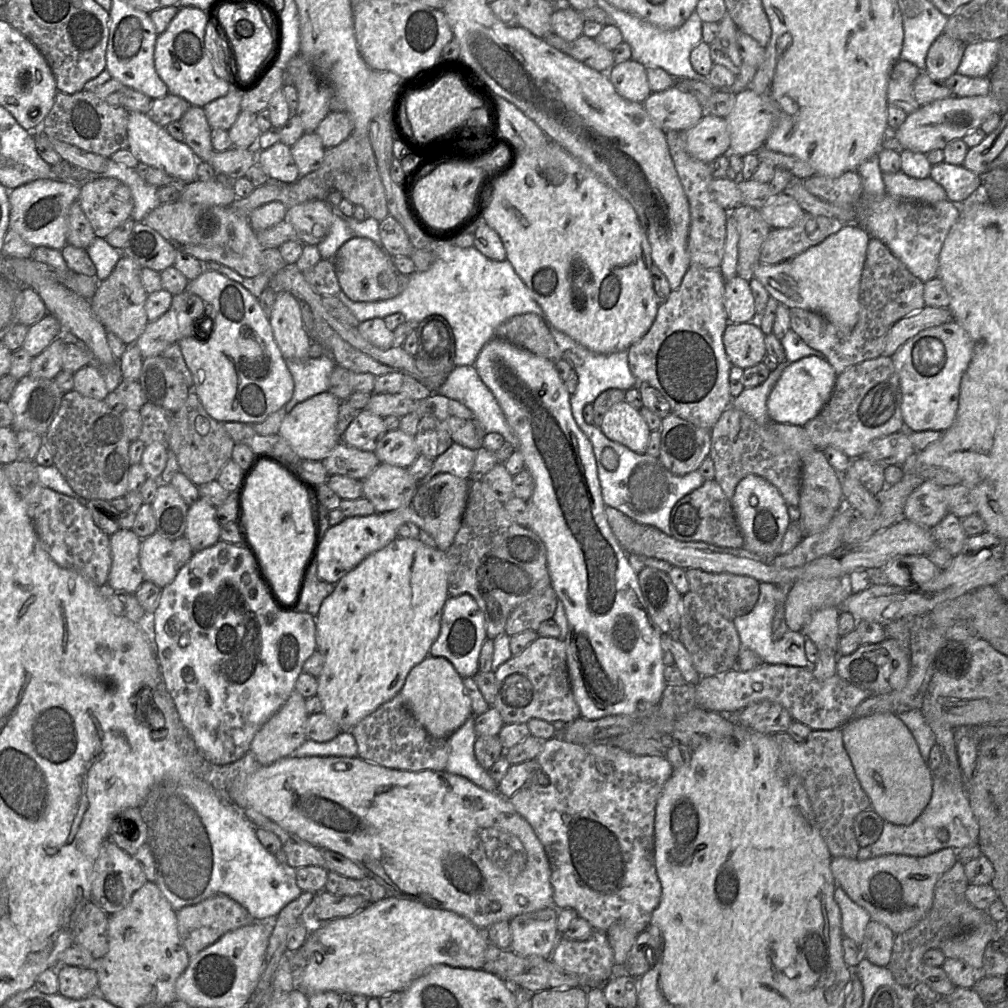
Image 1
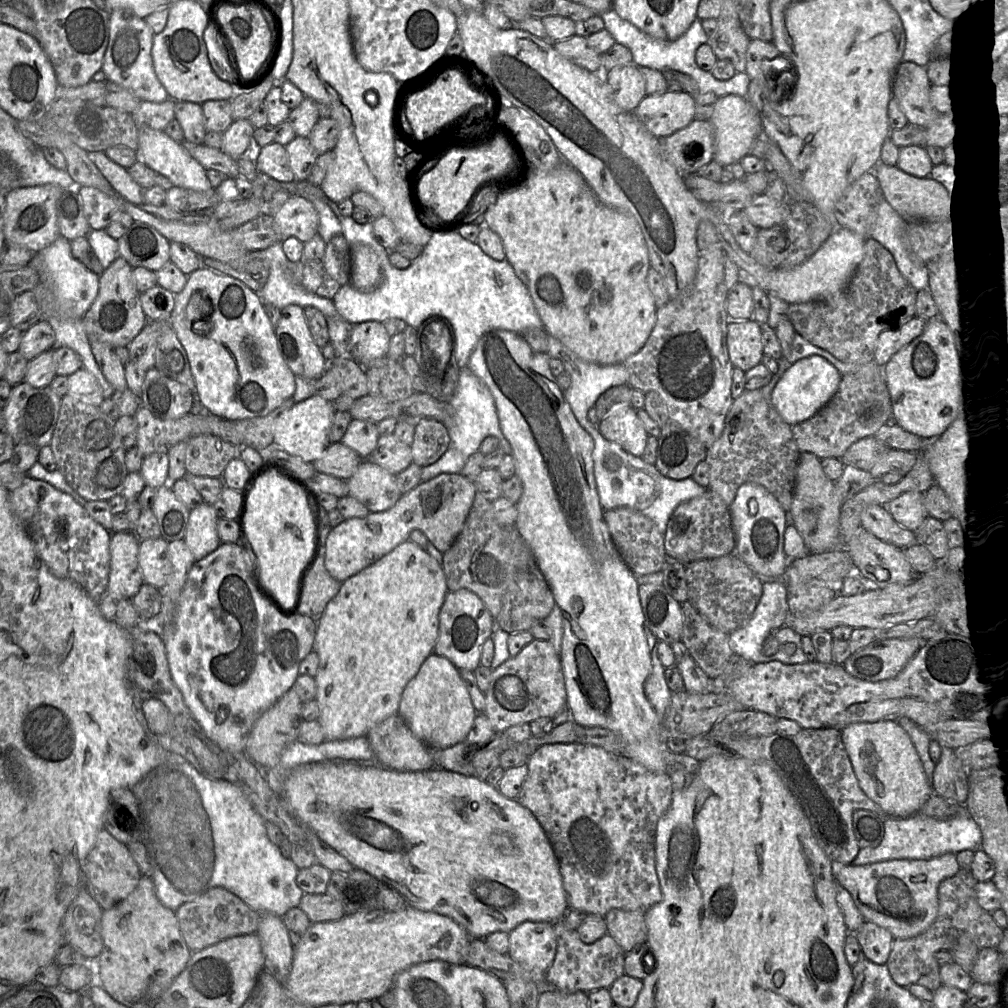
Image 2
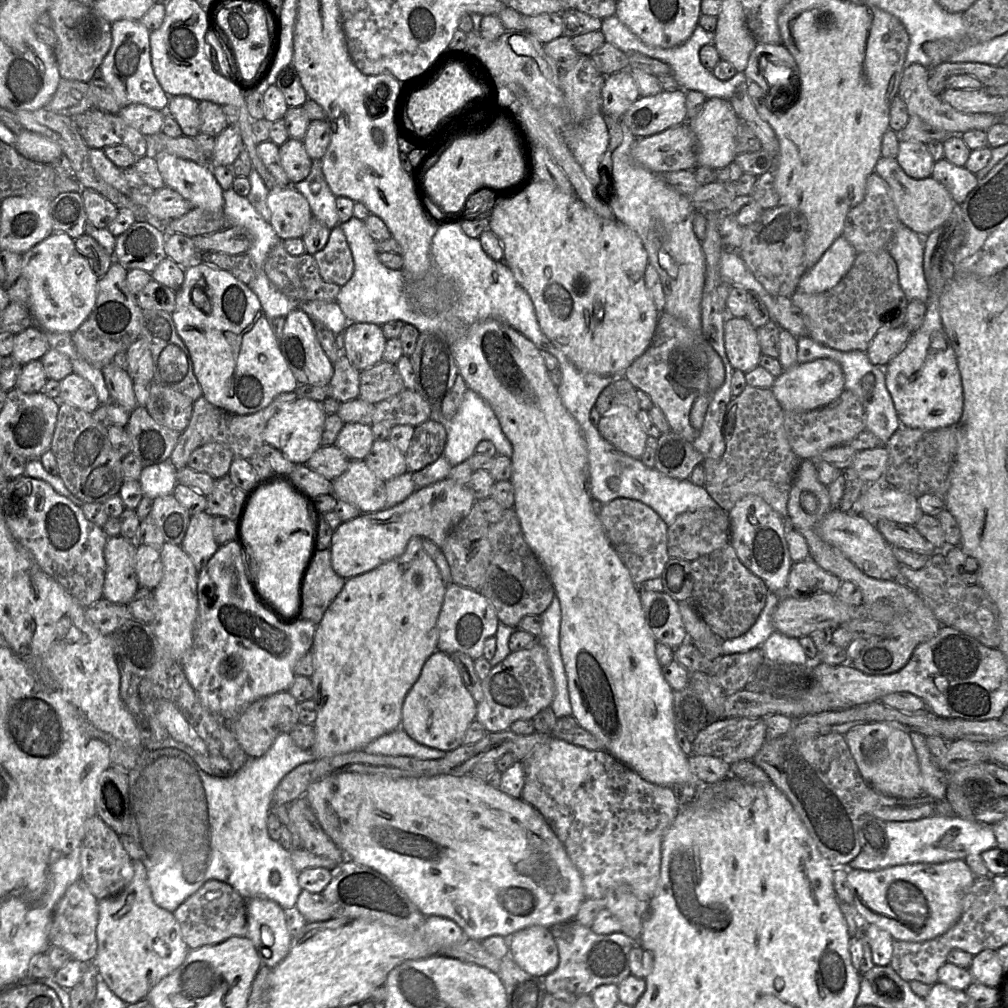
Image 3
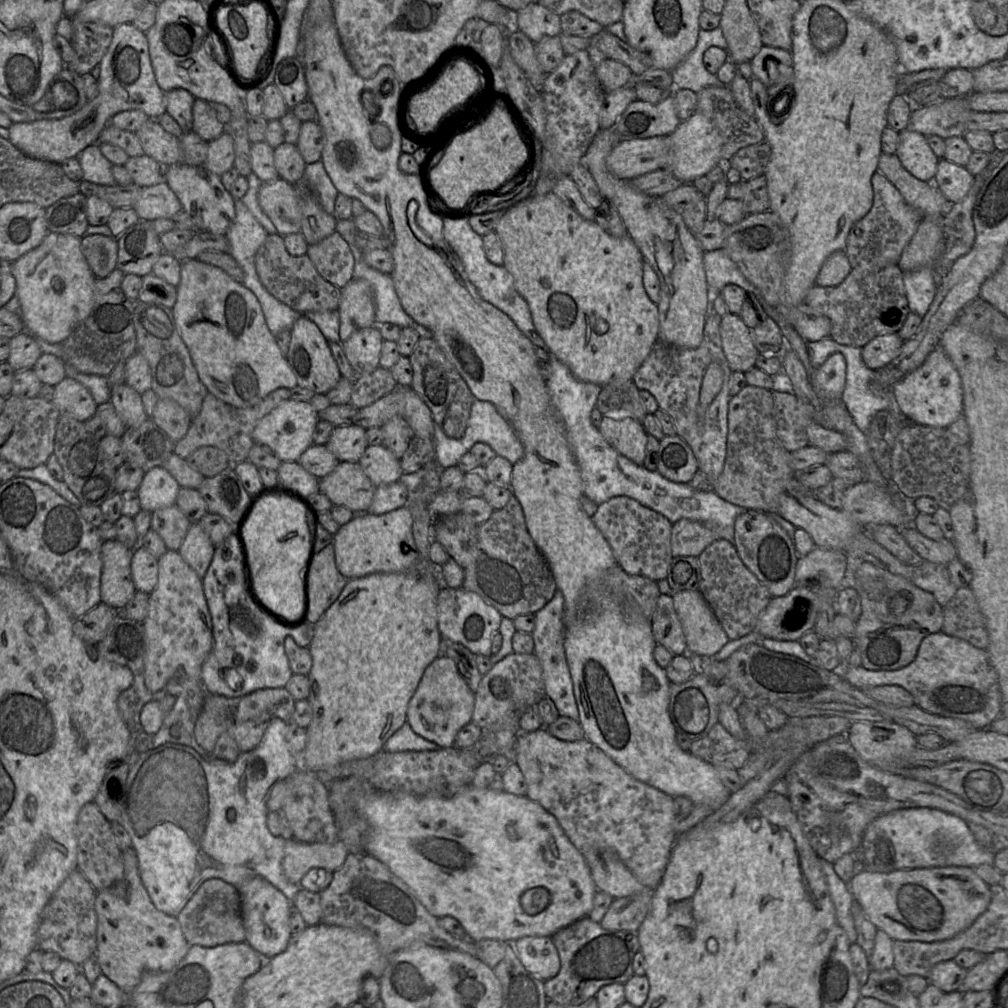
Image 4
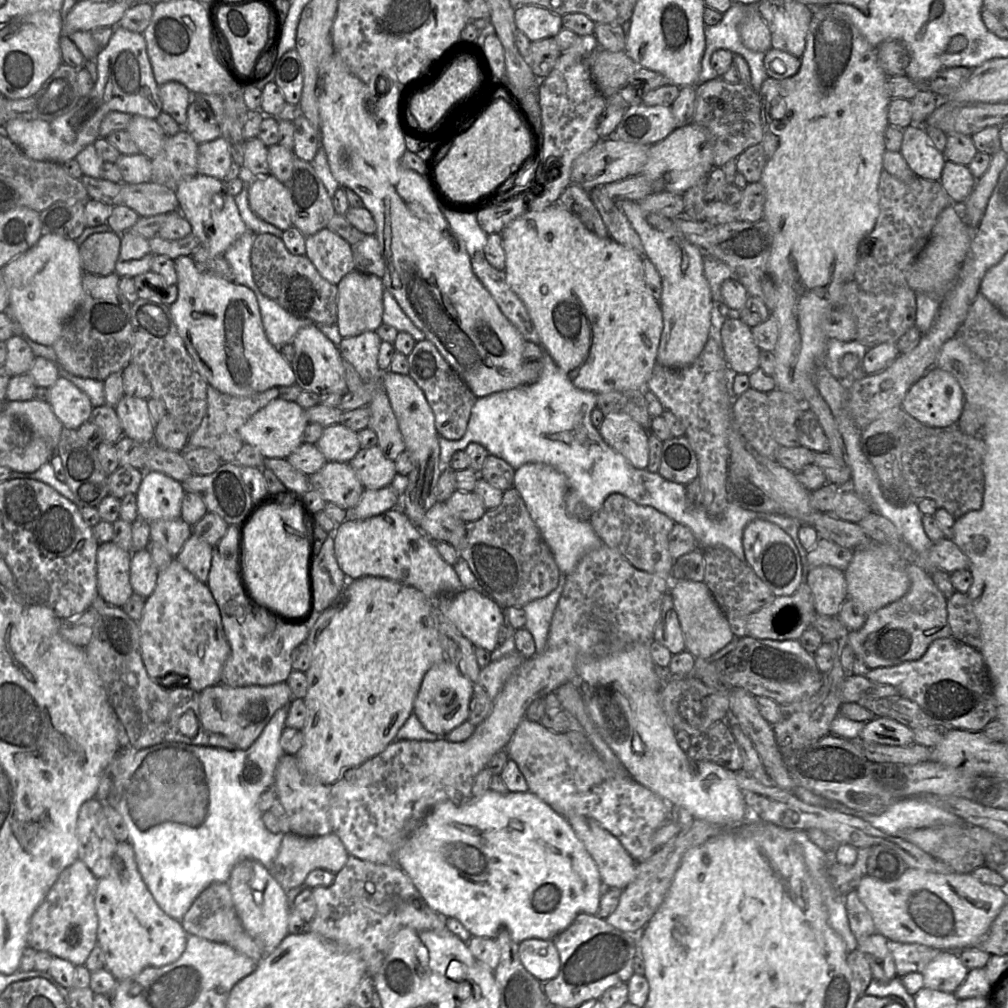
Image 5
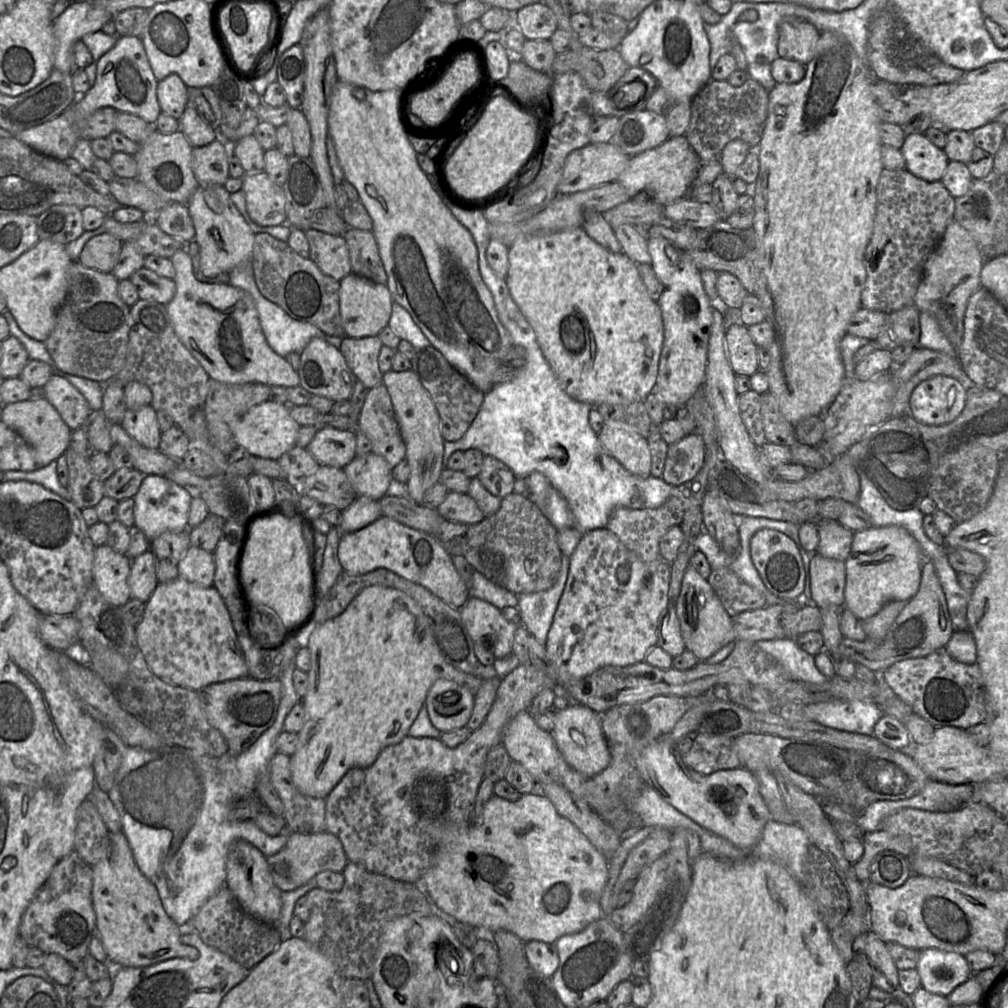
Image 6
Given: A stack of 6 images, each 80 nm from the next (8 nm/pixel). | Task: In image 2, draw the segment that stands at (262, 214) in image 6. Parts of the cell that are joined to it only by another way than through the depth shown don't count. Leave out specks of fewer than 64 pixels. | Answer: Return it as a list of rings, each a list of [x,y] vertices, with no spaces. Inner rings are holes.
[[[290,196],[273,218],[282,240],[294,237],[305,244],[318,234],[318,213],[314,205],[303,197]]]

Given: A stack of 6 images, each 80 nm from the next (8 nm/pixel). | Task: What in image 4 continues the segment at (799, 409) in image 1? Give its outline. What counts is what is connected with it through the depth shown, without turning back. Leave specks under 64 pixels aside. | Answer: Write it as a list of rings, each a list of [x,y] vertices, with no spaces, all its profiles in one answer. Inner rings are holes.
[[[836,353],[831,355],[820,367],[809,372],[811,384],[823,401],[841,399],[846,385],[846,370],[845,357]]]

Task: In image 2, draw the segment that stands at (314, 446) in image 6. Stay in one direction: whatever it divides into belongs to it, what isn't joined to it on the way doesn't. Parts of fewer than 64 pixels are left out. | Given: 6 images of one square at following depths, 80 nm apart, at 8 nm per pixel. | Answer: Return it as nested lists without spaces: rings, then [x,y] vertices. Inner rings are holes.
[[[352,419],[340,442],[354,450],[364,460],[373,452],[379,437],[376,423]]]

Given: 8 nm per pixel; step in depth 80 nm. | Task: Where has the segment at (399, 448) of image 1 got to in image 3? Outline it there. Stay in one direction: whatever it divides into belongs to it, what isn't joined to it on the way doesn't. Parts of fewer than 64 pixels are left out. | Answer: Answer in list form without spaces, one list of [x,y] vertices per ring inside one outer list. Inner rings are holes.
[[[388,439],[374,441],[364,461],[369,469],[383,481],[388,481],[408,471],[405,454]]]

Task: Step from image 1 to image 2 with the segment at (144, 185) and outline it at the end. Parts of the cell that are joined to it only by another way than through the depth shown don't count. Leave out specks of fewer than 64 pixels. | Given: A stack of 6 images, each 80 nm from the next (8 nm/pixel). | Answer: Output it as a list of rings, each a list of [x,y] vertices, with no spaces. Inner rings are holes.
[[[91,152],[89,157],[121,198],[135,205],[144,204],[144,189],[131,178],[127,169],[110,160],[104,152]]]

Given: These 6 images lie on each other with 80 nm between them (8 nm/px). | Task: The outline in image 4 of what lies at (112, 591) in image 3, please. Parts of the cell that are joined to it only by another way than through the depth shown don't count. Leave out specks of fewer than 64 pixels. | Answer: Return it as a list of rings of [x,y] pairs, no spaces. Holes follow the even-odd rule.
[[[116,539],[105,541],[101,547],[101,602],[116,610],[123,610],[136,592],[131,575],[132,551]]]

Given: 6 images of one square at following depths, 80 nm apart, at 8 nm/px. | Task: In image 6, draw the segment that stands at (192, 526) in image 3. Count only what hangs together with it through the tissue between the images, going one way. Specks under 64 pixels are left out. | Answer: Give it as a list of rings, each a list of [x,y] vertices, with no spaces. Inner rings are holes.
[[[189,546],[177,563],[179,576],[202,587],[212,587],[215,573],[213,553]]]

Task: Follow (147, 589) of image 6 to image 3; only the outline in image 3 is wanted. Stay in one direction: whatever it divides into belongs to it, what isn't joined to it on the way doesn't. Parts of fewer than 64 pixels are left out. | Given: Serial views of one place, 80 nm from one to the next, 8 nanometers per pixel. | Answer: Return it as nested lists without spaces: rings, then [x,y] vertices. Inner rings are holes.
[[[136,543],[135,571],[140,587],[154,589],[163,575],[160,550],[146,544]]]

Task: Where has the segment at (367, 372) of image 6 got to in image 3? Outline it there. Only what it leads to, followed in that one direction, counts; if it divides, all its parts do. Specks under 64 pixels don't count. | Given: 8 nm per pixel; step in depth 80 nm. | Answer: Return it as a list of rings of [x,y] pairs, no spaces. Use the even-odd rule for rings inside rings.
[[[347,323],[344,330],[344,354],[360,372],[380,362],[386,338],[381,326],[373,323]]]

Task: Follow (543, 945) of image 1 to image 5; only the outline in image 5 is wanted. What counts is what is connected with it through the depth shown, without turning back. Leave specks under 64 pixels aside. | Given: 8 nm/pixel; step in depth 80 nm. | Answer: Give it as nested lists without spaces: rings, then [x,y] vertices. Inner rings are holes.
[[[528,938],[518,946],[524,967],[542,983],[558,974],[560,957],[552,939]]]

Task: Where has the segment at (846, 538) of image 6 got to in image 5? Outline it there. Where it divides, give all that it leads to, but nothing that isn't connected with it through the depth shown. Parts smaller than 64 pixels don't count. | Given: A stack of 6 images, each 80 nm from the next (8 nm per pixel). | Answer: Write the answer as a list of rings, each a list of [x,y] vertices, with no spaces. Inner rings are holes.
[[[819,538],[814,548],[807,554],[807,567],[830,565],[845,571],[852,560],[853,552],[825,538]]]

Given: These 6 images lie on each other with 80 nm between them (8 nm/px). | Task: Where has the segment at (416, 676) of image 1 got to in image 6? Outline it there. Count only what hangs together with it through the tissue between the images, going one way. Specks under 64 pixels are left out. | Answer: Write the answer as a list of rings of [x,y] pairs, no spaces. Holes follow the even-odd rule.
[[[438,679],[430,687],[424,704],[431,723],[442,733],[465,727],[474,706],[474,694],[448,679]]]

